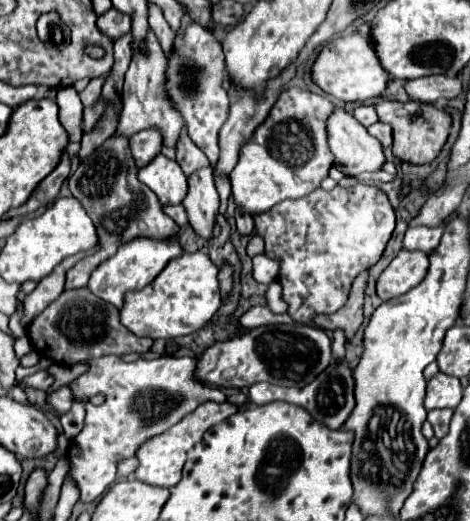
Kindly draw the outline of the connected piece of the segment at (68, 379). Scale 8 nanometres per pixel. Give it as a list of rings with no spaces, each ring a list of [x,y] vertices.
[[[79,363],[71,367],[58,366],[58,364],[52,364],[47,372],[53,374],[54,383],[46,392],[47,395],[57,390],[58,388],[70,384],[78,376],[82,375],[88,370],[88,365],[85,363]]]

